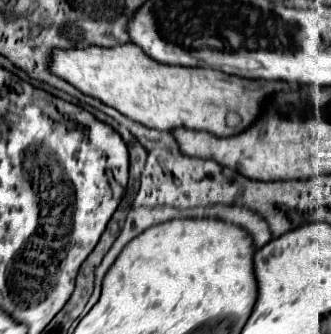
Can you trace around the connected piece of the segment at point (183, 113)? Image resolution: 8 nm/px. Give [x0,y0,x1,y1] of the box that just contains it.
[48,43,288,137]

